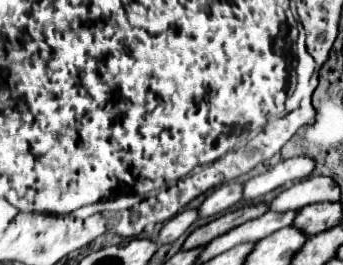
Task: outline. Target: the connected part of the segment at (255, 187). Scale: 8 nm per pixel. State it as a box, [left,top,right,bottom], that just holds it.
[245,156,315,200]

